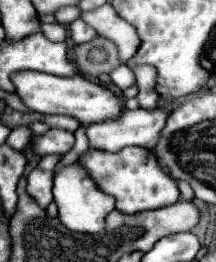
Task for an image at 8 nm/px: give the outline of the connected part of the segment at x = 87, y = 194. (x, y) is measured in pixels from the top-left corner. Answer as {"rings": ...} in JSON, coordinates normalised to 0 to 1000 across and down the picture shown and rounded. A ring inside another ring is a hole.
{"rings":[[[356,622],[282,645],[255,668],[245,698],[245,752],[273,790],[273,844],[338,889],[394,889],[394,897],[449,897],[486,874],[486,828],[532,798],[532,760],[486,752],[449,721],[449,706],[403,676],[403,653],[375,645]]]}

